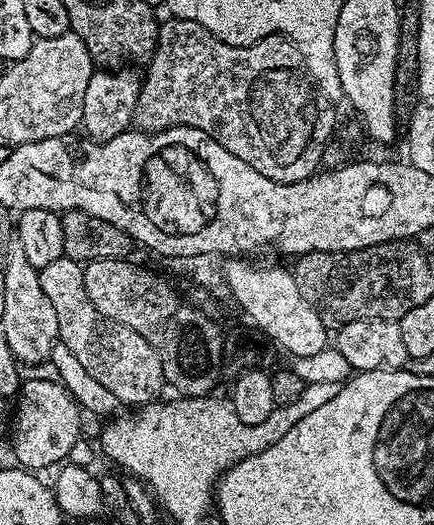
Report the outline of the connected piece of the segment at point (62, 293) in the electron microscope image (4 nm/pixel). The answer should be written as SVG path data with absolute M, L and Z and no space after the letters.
M63 257L52 261L52 265L44 265L38 273L40 289L44 293L44 297L48 297L48 301L52 303L52 309L56 309L60 342L68 345L72 357L76 357L76 361L80 361L80 365L84 365L88 377L96 377L96 381L100 385L104 385L104 389L108 389L108 393L112 393L112 397L116 397L119 404L145 405L155 402L161 396L158 394L161 393L162 387L164 388L162 366L156 349L152 349L152 345L148 341L144 341L144 337L140 337L140 333L128 329L128 325L120 325L116 321L106 319L94 308L92 301L88 301L88 293L84 293L82 269L83 264Z

